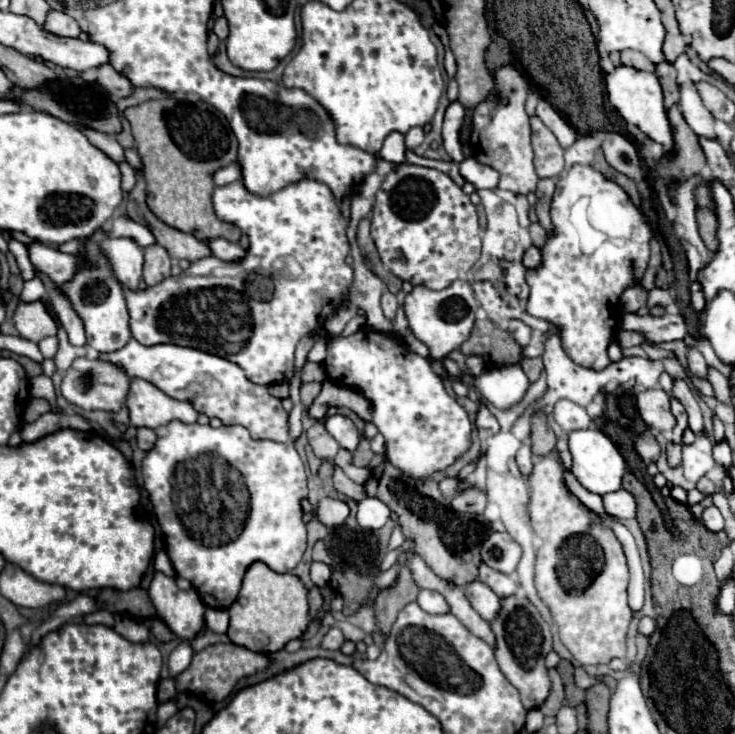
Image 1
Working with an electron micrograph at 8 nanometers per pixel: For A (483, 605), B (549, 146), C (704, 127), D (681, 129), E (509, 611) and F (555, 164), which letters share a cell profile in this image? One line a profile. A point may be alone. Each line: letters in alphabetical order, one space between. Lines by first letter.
A
B F
C
D
E

